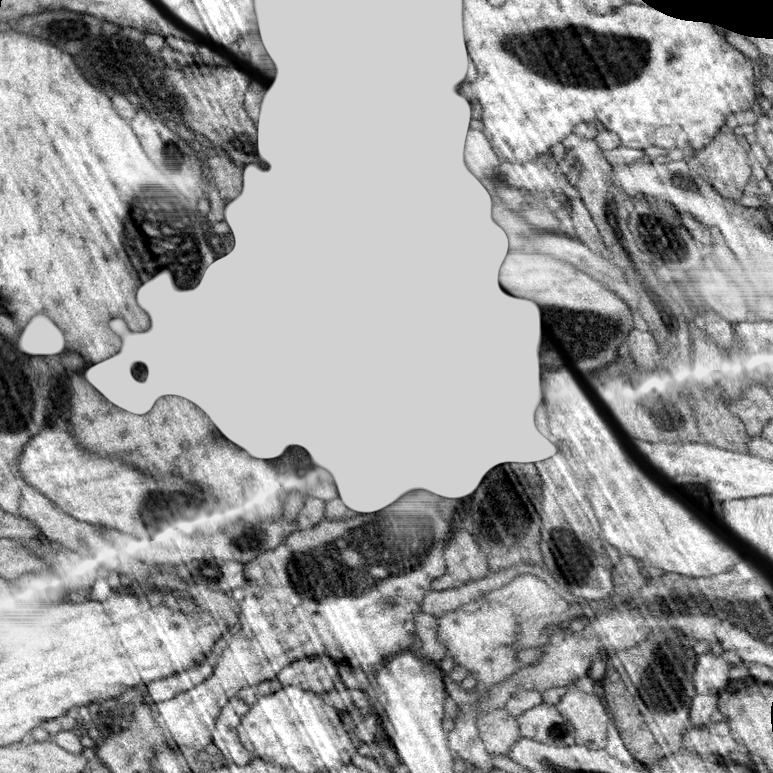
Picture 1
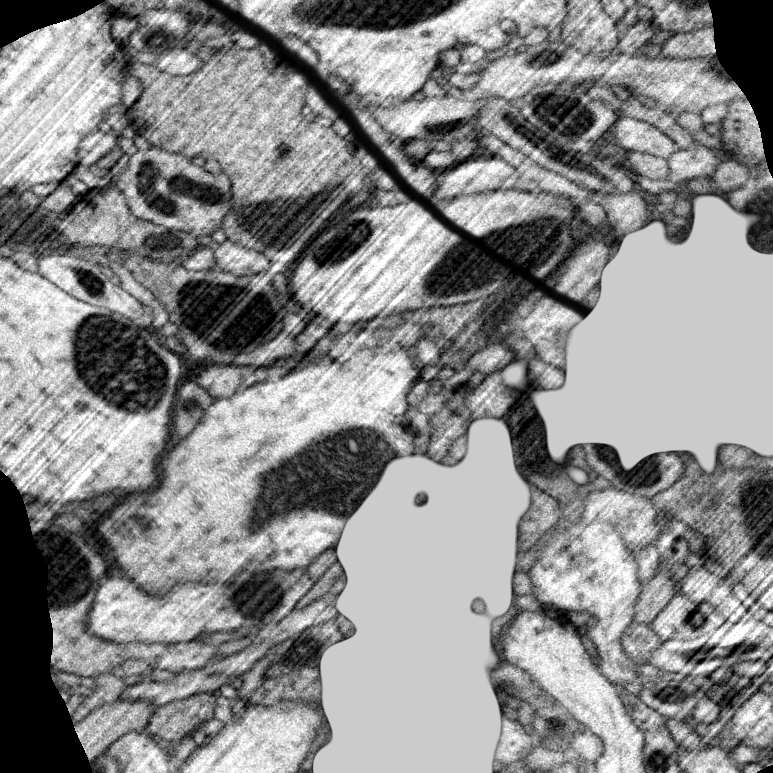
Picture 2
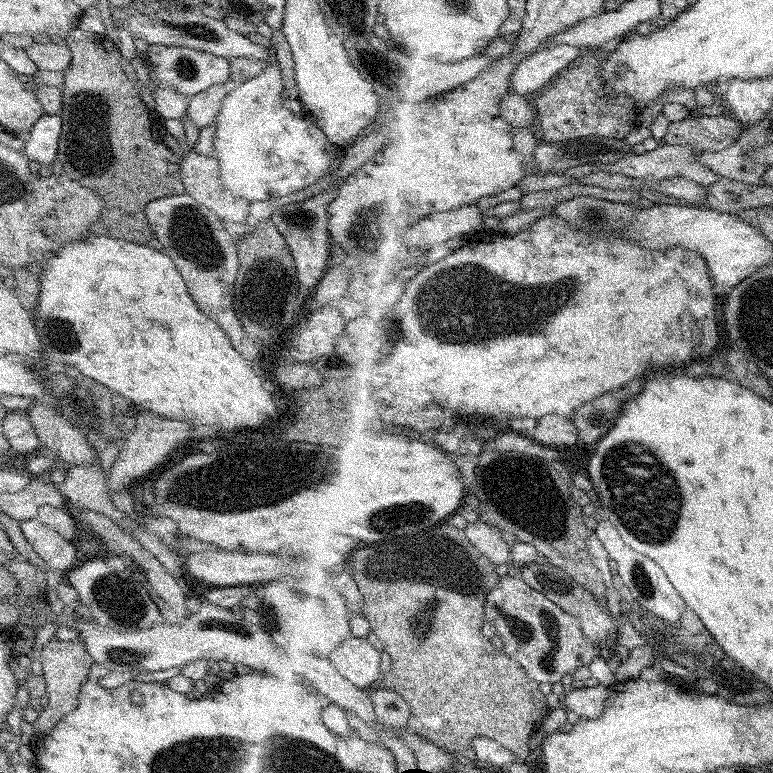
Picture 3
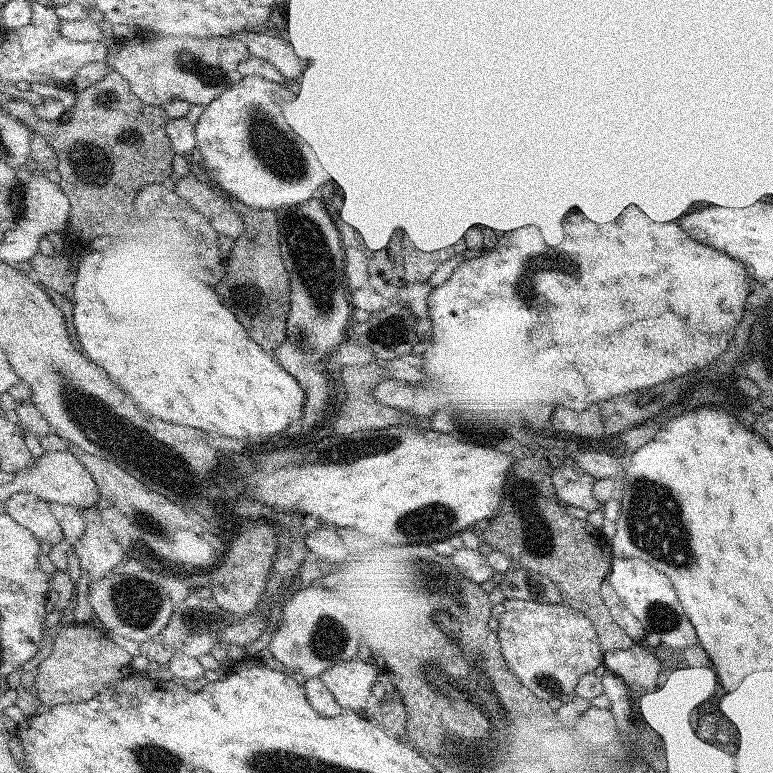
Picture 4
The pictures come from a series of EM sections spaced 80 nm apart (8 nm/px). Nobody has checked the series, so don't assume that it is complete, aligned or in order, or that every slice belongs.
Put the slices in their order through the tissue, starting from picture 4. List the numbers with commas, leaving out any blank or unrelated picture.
4, 3, 2, 1

